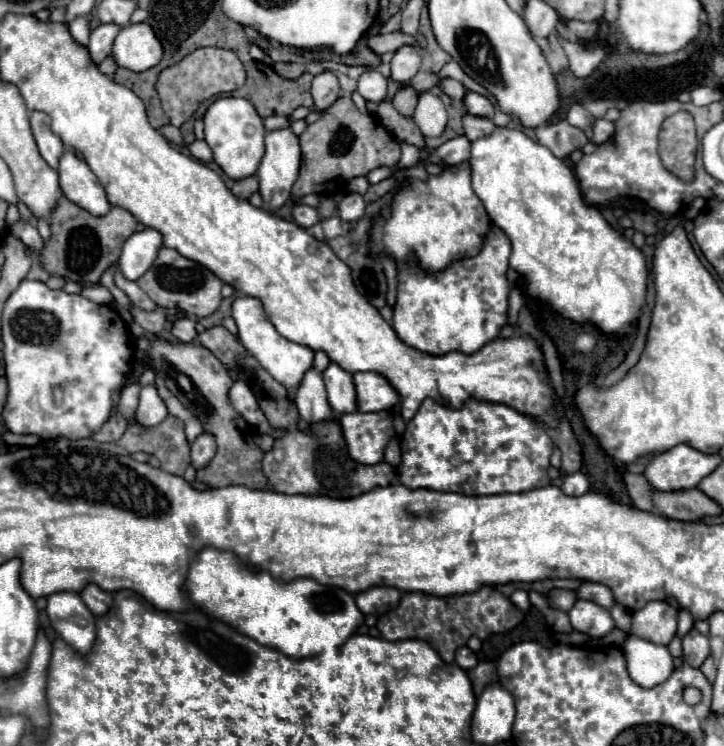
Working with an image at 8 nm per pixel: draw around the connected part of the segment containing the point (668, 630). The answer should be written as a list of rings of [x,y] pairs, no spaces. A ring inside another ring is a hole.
[[[653,600],[645,604],[645,608],[633,612],[633,626],[631,632],[647,638],[657,644],[669,644],[677,634],[677,608],[669,606],[667,602]]]

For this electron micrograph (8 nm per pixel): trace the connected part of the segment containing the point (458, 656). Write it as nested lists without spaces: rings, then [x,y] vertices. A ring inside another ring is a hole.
[[[463,646],[463,648],[459,648],[459,650],[455,652],[455,662],[457,662],[461,668],[469,670],[469,668],[473,668],[473,666],[477,664],[477,658],[475,658],[475,654],[473,654],[467,646]]]

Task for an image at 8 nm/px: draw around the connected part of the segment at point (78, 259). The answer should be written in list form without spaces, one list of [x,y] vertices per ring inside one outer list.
[[[65,196],[57,200],[55,210],[49,218],[51,224],[51,238],[45,240],[41,250],[41,264],[43,268],[65,280],[73,280],[77,284],[97,284],[101,274],[117,262],[121,254],[123,242],[135,232],[137,220],[131,212],[123,208],[111,208],[105,216],[91,216],[87,210],[75,206]]]

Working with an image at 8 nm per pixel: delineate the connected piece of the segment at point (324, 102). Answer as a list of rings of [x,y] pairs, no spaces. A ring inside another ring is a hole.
[[[323,72],[323,74],[315,76],[313,86],[311,86],[311,96],[313,96],[313,104],[317,110],[329,108],[339,98],[339,82],[337,82],[335,74]]]

